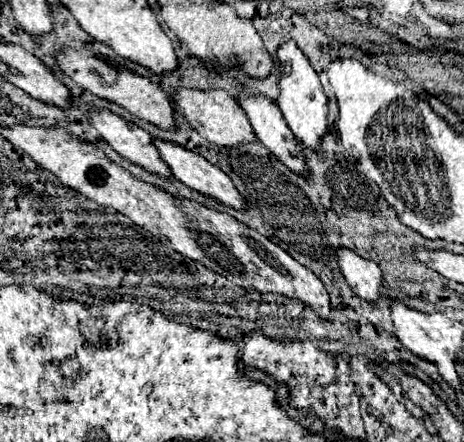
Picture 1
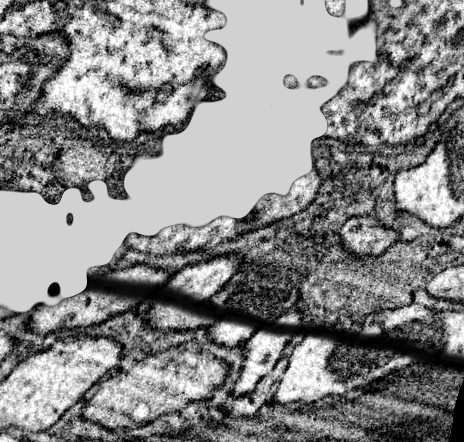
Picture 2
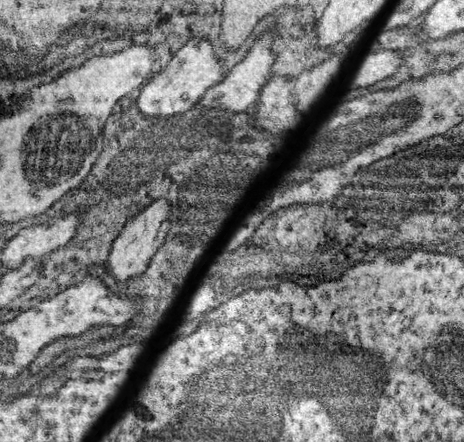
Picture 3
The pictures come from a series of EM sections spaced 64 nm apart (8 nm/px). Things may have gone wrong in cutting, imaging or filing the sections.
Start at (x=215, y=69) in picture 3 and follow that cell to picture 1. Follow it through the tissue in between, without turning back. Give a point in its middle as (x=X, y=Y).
(x=300, y=99)

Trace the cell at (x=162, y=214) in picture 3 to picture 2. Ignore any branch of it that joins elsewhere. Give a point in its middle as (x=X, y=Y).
(x=363, y=234)

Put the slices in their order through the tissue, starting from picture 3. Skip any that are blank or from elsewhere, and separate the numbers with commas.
3, 1, 2

